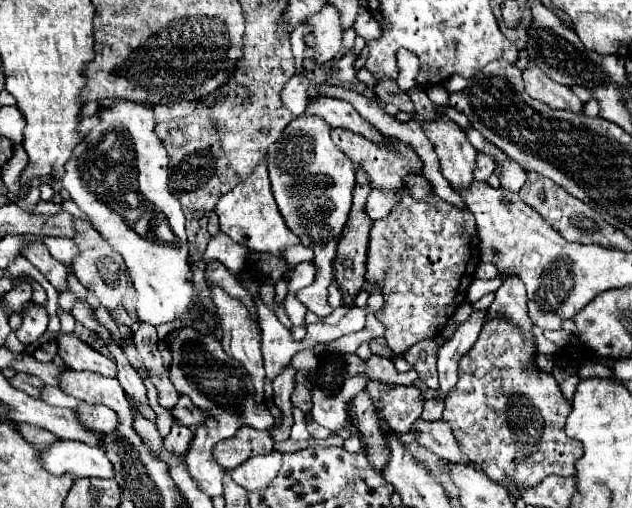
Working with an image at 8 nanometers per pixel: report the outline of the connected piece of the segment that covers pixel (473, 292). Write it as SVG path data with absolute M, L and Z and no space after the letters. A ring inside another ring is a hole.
M474 278L467 289L467 301L470 304L475 303L485 294L495 292L501 286L501 280L494 278L492 280L481 280Z

